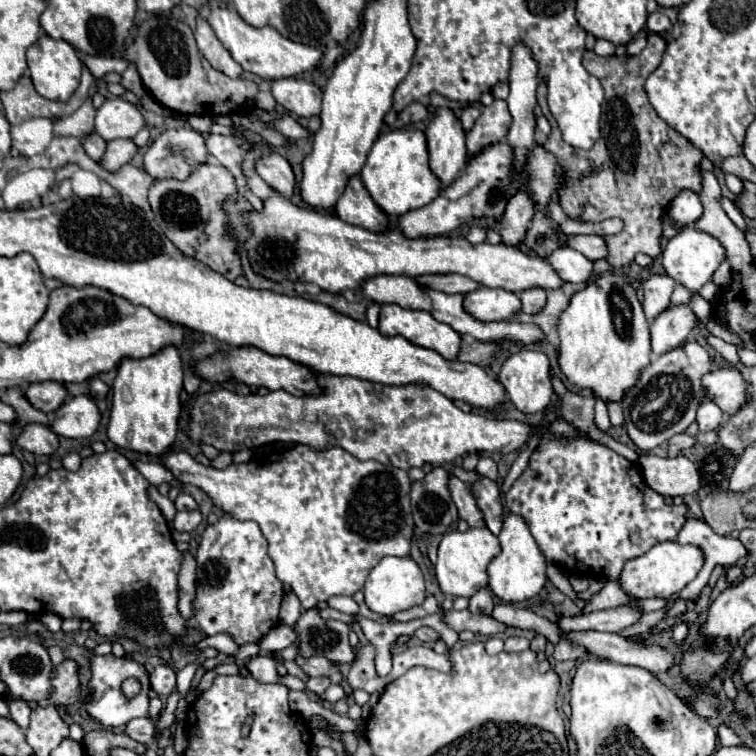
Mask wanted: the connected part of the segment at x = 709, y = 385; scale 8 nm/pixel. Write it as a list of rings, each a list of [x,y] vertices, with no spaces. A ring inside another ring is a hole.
[[[719,367],[701,377],[705,395],[719,405],[721,411],[733,415],[741,403],[745,403],[745,381],[731,367]]]

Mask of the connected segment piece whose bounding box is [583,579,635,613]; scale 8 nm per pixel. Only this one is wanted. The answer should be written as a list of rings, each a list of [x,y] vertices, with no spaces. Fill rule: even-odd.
[[[607,581],[605,587],[589,599],[589,603],[585,605],[583,613],[589,613],[589,611],[597,611],[597,609],[611,609],[611,607],[619,607],[619,605],[635,605],[633,601],[629,601],[629,595],[625,591],[621,591],[619,583],[617,581]]]

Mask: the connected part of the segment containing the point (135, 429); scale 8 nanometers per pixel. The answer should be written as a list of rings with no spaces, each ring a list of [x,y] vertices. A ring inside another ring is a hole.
[[[165,347],[163,351],[145,359],[123,359],[117,367],[113,383],[113,407],[107,427],[107,437],[123,449],[143,455],[167,453],[177,437],[179,429],[179,395],[183,391],[183,367],[179,351]]]

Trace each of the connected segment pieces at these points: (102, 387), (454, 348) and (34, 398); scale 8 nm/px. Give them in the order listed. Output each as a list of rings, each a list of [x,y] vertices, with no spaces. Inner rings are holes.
[[[99,377],[91,379],[89,389],[91,389],[91,397],[93,397],[93,399],[105,399],[107,393],[109,393],[109,387],[107,387]]]
[[[381,305],[379,331],[387,337],[401,335],[407,341],[437,351],[443,359],[457,359],[461,335],[449,325],[433,319],[427,311],[409,311],[399,305]]]
[[[45,381],[45,383],[29,383],[27,387],[23,387],[23,393],[35,409],[43,413],[53,413],[63,403],[67,391],[61,383]]]

